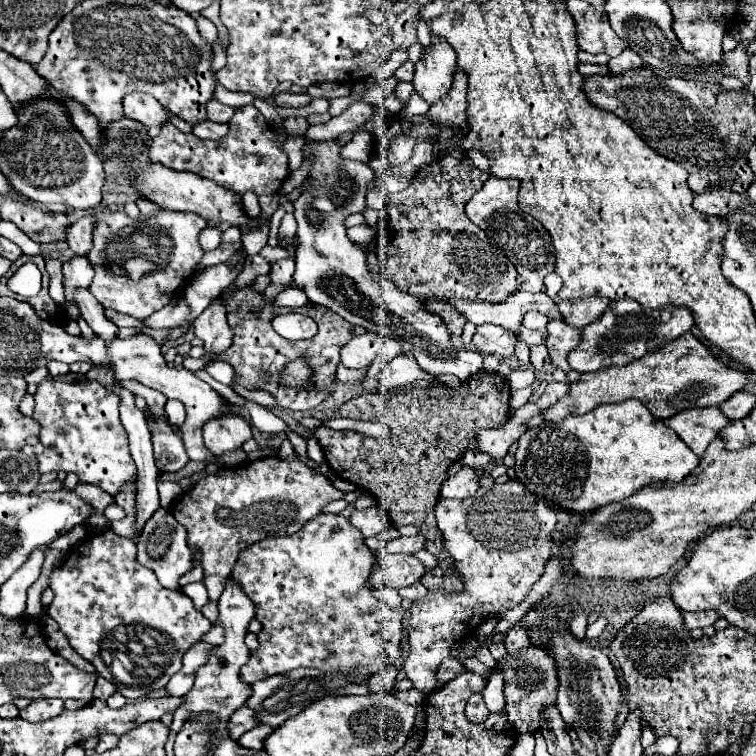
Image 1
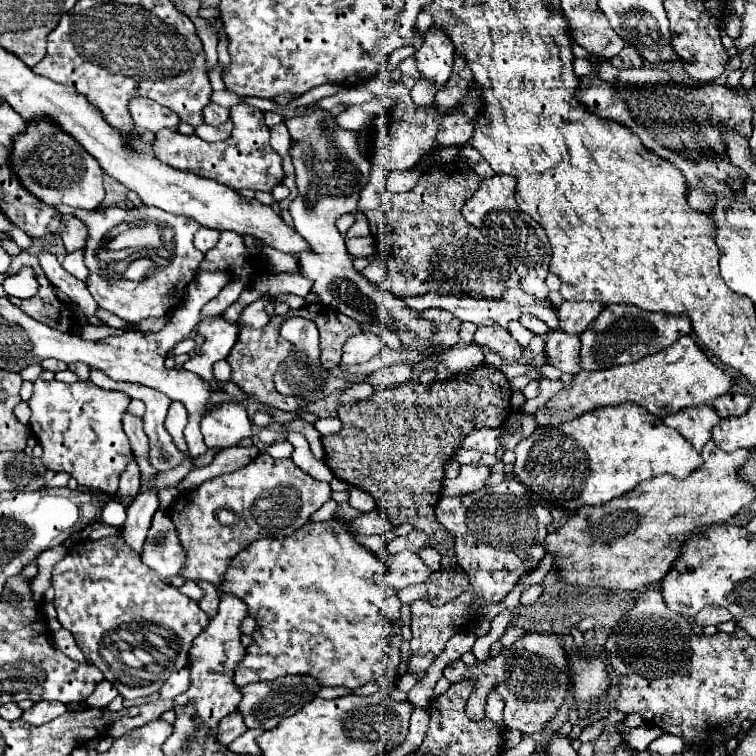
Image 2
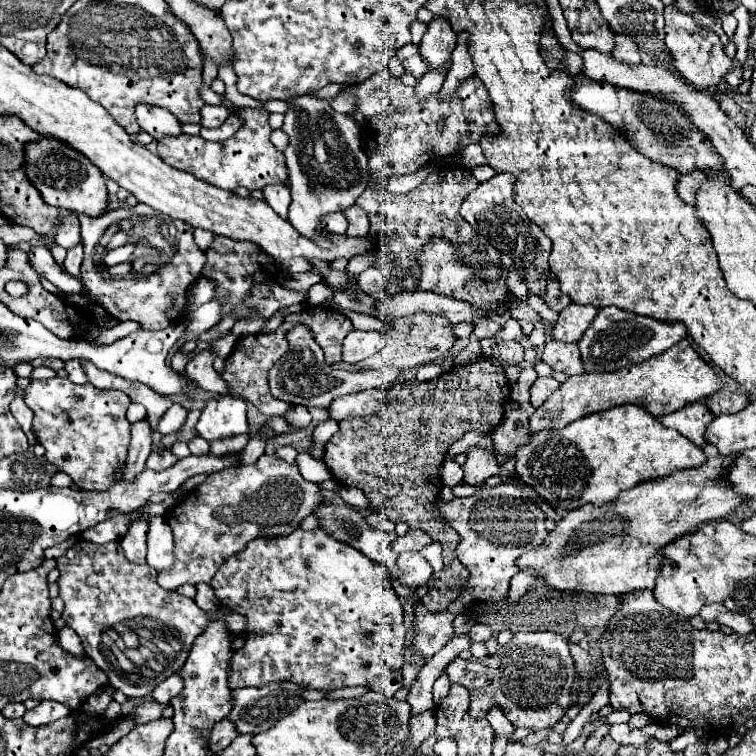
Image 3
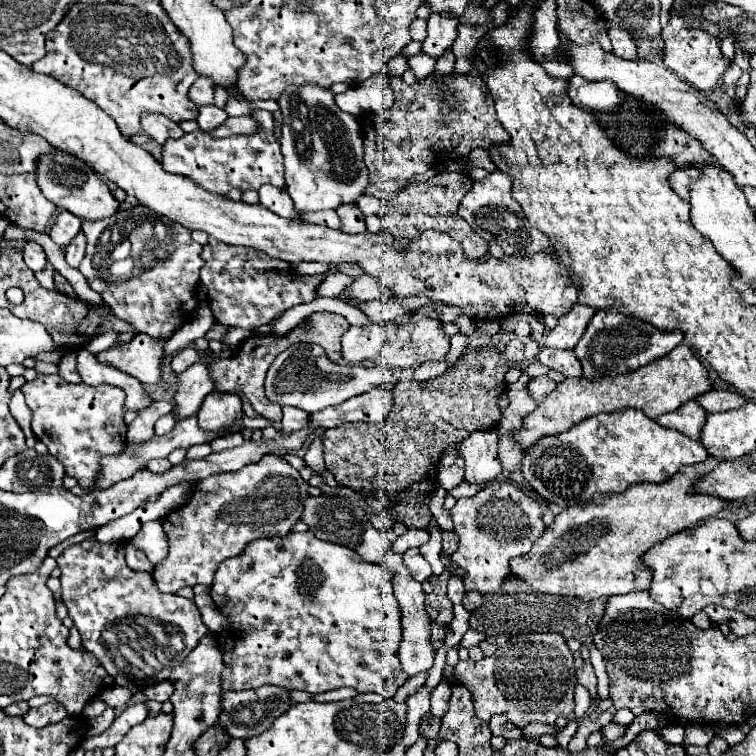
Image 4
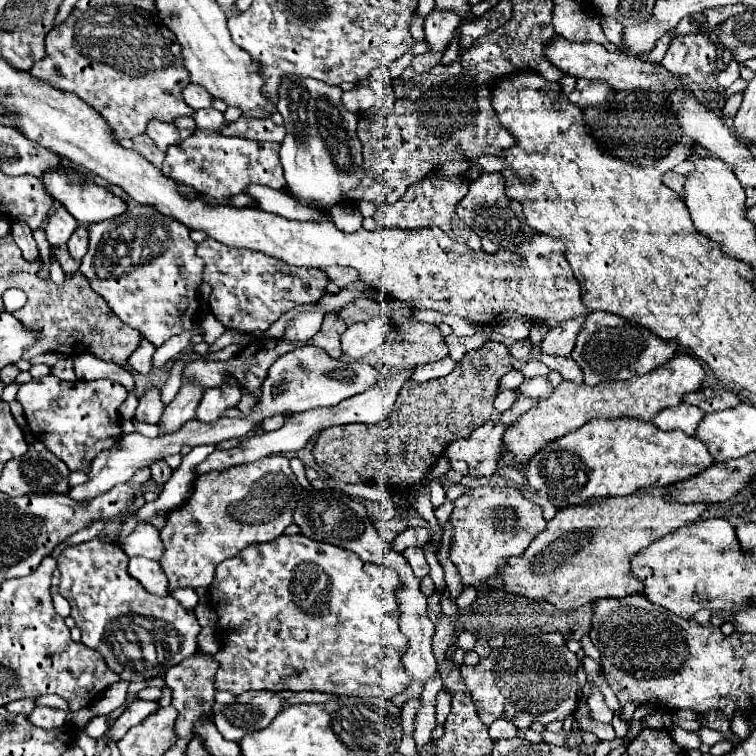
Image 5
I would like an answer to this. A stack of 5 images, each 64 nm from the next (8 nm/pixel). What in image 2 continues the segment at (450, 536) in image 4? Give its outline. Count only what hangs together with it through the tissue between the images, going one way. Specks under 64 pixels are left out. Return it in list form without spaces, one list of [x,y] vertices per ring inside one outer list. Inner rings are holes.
[[[482,364],[442,384],[432,382],[424,386],[408,382],[388,392],[376,392],[374,396],[388,398],[388,424],[386,420],[382,424],[372,420],[370,426],[358,428],[356,404],[340,406],[338,418],[344,426],[336,434],[322,436],[324,462],[336,478],[370,492],[376,498],[376,508],[386,514],[394,526],[410,522],[430,538],[430,546],[436,548],[444,560],[454,560],[452,538],[448,538],[448,532],[434,516],[444,467],[472,430],[484,426],[498,428],[506,422],[510,416],[512,388],[500,370]]]

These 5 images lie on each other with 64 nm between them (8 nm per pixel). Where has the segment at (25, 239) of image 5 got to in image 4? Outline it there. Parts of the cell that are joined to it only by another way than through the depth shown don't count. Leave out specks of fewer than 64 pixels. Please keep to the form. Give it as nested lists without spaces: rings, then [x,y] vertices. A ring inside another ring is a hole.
[[[28,242],[28,244],[24,246],[24,260],[26,260],[26,264],[28,264],[34,272],[44,270],[46,264],[48,264],[48,258],[46,258],[42,246],[36,244],[36,242]]]

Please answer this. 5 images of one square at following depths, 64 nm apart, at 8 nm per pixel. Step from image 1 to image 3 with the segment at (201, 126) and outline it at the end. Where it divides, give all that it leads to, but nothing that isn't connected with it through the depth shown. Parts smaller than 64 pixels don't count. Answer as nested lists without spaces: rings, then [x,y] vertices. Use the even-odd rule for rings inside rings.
[[[230,114],[228,116],[228,122],[224,122],[224,126],[220,126],[220,128],[200,128],[200,136],[204,138],[204,140],[212,140],[212,142],[224,142],[224,140],[228,140],[236,130],[240,128],[240,120],[234,116],[234,114]]]

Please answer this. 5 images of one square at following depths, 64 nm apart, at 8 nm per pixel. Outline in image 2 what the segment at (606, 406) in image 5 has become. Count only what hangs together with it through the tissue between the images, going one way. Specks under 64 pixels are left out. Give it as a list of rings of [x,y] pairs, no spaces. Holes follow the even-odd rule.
[[[686,334],[678,338],[672,346],[652,356],[644,356],[634,364],[616,366],[598,372],[578,372],[568,388],[564,388],[556,398],[548,400],[544,408],[536,412],[536,422],[538,426],[548,426],[548,424],[558,426],[594,408],[616,406],[626,400],[644,406],[648,412],[652,412],[658,418],[664,418],[676,414],[684,406],[710,404],[716,398],[728,394],[732,386],[736,386],[734,376],[712,364],[710,358],[704,354],[704,350],[700,350],[698,344],[692,340],[692,336]]]

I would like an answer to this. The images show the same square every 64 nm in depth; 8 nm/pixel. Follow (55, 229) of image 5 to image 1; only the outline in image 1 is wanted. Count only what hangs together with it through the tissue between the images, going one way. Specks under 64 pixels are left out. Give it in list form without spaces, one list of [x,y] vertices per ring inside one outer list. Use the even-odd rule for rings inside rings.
[[[88,214],[88,216],[82,216],[78,218],[76,222],[70,224],[68,228],[68,246],[74,254],[78,256],[86,256],[92,248],[92,232],[96,228],[96,216],[94,214]]]

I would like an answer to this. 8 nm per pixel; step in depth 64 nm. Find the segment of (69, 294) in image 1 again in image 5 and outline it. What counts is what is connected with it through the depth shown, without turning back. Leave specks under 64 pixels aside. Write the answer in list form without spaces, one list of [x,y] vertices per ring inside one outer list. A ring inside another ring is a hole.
[[[80,224],[76,228],[76,234],[72,234],[72,238],[68,240],[68,252],[74,260],[82,260],[88,248],[88,230],[84,224]]]

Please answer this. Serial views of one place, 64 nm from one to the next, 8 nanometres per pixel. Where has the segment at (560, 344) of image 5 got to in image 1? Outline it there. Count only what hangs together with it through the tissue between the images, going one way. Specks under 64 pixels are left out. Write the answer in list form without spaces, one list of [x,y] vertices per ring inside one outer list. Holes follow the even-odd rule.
[[[588,296],[588,298],[580,298],[580,300],[558,302],[560,314],[564,316],[564,320],[568,320],[572,326],[576,326],[580,330],[586,324],[600,318],[600,314],[608,308],[608,304],[610,304],[610,300],[602,298],[602,296]]]

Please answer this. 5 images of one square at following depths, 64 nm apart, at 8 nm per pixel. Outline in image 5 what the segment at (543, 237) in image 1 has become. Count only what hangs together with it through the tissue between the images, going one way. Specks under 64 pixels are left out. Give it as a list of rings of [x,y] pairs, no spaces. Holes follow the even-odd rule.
[[[496,172],[496,174],[482,174],[478,180],[470,182],[470,190],[460,200],[460,204],[456,208],[456,214],[480,238],[490,238],[494,244],[504,246],[504,248],[508,248],[508,246],[522,246],[522,244],[526,244],[528,240],[532,240],[538,234],[536,230],[526,226],[520,202],[516,202],[516,200],[506,196],[506,182],[504,182],[504,176],[500,172]]]

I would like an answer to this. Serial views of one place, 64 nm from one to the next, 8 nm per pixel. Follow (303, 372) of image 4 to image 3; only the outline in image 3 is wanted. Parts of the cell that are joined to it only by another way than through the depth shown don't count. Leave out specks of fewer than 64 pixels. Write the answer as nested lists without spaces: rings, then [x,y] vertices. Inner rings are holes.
[[[296,324],[292,330],[286,332],[290,342],[290,354],[280,358],[276,366],[268,374],[270,390],[276,398],[292,404],[302,404],[306,408],[312,406],[330,406],[336,396],[350,394],[352,390],[366,390],[366,388],[390,388],[394,382],[400,380],[398,368],[380,368],[380,370],[346,370],[334,368],[324,362],[322,348],[318,346],[312,330],[306,324]]]

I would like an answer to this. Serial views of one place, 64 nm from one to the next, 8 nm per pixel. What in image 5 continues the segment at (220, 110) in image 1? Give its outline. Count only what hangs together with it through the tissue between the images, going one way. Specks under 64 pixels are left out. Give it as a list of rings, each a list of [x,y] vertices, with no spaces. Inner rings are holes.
[[[202,108],[202,110],[196,110],[194,112],[194,116],[192,116],[194,120],[196,120],[196,126],[198,128],[202,128],[202,130],[220,130],[222,126],[224,126],[224,114],[222,112],[218,112],[216,108]]]

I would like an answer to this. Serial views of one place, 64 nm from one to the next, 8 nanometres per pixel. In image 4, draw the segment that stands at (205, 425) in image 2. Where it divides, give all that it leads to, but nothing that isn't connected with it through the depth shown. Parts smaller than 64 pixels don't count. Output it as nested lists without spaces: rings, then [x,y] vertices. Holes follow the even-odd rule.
[[[228,392],[208,394],[198,410],[198,426],[206,432],[236,432],[242,430],[242,420],[242,400]]]

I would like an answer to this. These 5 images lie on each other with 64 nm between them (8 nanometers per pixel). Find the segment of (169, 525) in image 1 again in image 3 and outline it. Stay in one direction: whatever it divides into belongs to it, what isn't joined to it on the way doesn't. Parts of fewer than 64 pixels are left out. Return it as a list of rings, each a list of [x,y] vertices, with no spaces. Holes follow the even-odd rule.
[[[164,516],[150,518],[148,524],[148,554],[146,564],[154,570],[168,570],[174,566],[174,536]]]

